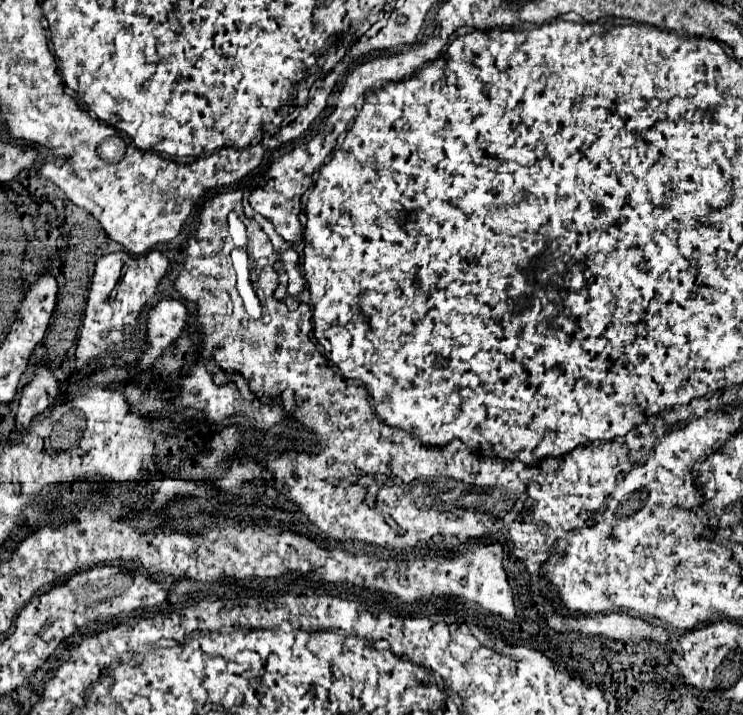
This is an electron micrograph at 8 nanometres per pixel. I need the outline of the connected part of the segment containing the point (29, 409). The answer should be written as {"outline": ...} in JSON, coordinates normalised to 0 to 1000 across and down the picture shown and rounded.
{"outline":[[[48,510],[46,530],[30,544],[27,555],[27,572],[22,583],[22,594],[27,600],[35,600],[46,580],[59,578],[81,552],[81,536],[73,527],[73,522],[65,516],[65,510]]]}

